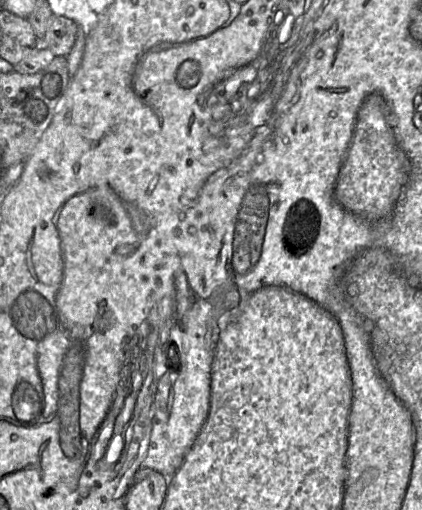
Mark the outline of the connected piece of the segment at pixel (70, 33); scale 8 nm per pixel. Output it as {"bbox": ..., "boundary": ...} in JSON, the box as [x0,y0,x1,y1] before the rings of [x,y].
{"bbox":[39,14,77,57],"boundary":[[[53,14],[48,21],[44,38],[39,39],[39,47],[48,48],[55,56],[66,57],[76,41],[77,30],[73,20]]]}

